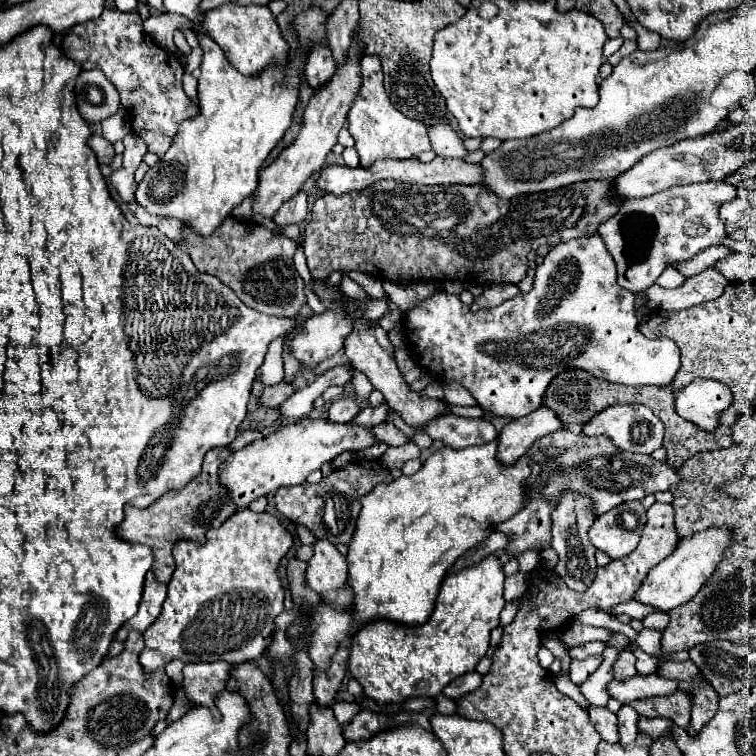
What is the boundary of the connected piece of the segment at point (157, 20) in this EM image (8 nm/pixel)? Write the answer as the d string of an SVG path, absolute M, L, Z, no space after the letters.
M161 10L159 16L149 14L143 20L143 28L157 42L157 46L161 46L163 50L171 50L171 52L177 50L177 46L173 42L173 34L177 30L181 30L181 16L179 14L173 14L167 10Z

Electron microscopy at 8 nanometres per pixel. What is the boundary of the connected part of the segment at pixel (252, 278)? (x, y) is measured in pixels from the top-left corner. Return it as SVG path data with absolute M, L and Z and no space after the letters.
M227 218L221 228L217 228L217 234L211 234L209 238L193 234L193 230L189 230L187 226L185 236L185 252L191 256L197 270L221 278L221 282L231 286L231 290L249 308L271 316L295 316L299 314L301 306L307 304L307 296L303 290L305 282L293 266L293 254L297 246L293 240L275 236L271 234L271 230L255 222L235 218Z

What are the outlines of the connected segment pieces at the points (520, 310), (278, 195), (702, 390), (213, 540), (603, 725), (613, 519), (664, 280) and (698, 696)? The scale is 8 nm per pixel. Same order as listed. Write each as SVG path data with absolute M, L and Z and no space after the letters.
M599 234L573 238L549 250L537 266L533 290L505 300L501 306L471 312L455 294L435 292L405 312L405 334L411 354L417 356L419 366L433 374L441 384L453 380L467 388L483 410L503 418L523 418L537 410L543 402L545 386L565 366L583 368L607 382L625 386L639 384L667 384L679 370L679 350L673 340L651 340L637 330L635 296L617 284L615 260L605 248Z
M357 26L351 36L351 46L345 52L345 60L341 66L337 66L333 78L319 86L315 94L311 96L305 114L303 114L303 128L297 136L297 140L287 146L269 166L265 166L259 174L259 184L255 190L255 200L253 200L253 212L263 216L263 218L273 218L277 210L293 198L305 182L323 168L327 154L331 148L337 144L337 134L343 128L347 120L347 112L351 110L359 90L361 90L361 58L365 54L365 42L359 38L361 28Z
M699 378L675 394L675 408L681 418L701 426L701 430L715 430L717 416L733 400L731 390L711 379Z
M249 508L235 512L219 528L209 530L205 544L179 540L173 546L173 558L177 566L167 586L163 610L159 618L143 632L145 648L139 654L143 672L153 674L155 670L165 668L171 660L181 660L183 664L225 660L233 664L263 654L269 646L273 620L283 612L283 584L275 570L291 544L293 538L275 516L267 512L255 514Z
M591 706L589 710L591 722L595 726L595 730L601 734L603 740L607 742L617 742L619 734L617 734L617 714L613 714L609 708L599 708L599 706Z
M625 502L593 522L589 528L589 540L609 558L623 558L637 548L645 518L641 502Z
M675 268L665 270L665 272L657 278L657 284L659 284L661 288L677 288L677 286L681 286L683 282L685 282L685 276L683 276L681 272L677 272Z
M705 682L699 684L697 688L693 688L691 694L691 722L687 726L687 734L697 736L701 732L701 728L715 716L718 709L719 694Z

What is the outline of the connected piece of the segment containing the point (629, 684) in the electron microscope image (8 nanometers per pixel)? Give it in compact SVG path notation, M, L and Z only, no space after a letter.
M657 672L653 674L635 674L627 680L613 680L609 684L609 694L613 698L617 698L619 702L627 704L631 700L639 700L639 698L651 698L651 696L669 696L677 690L677 682L659 676Z

